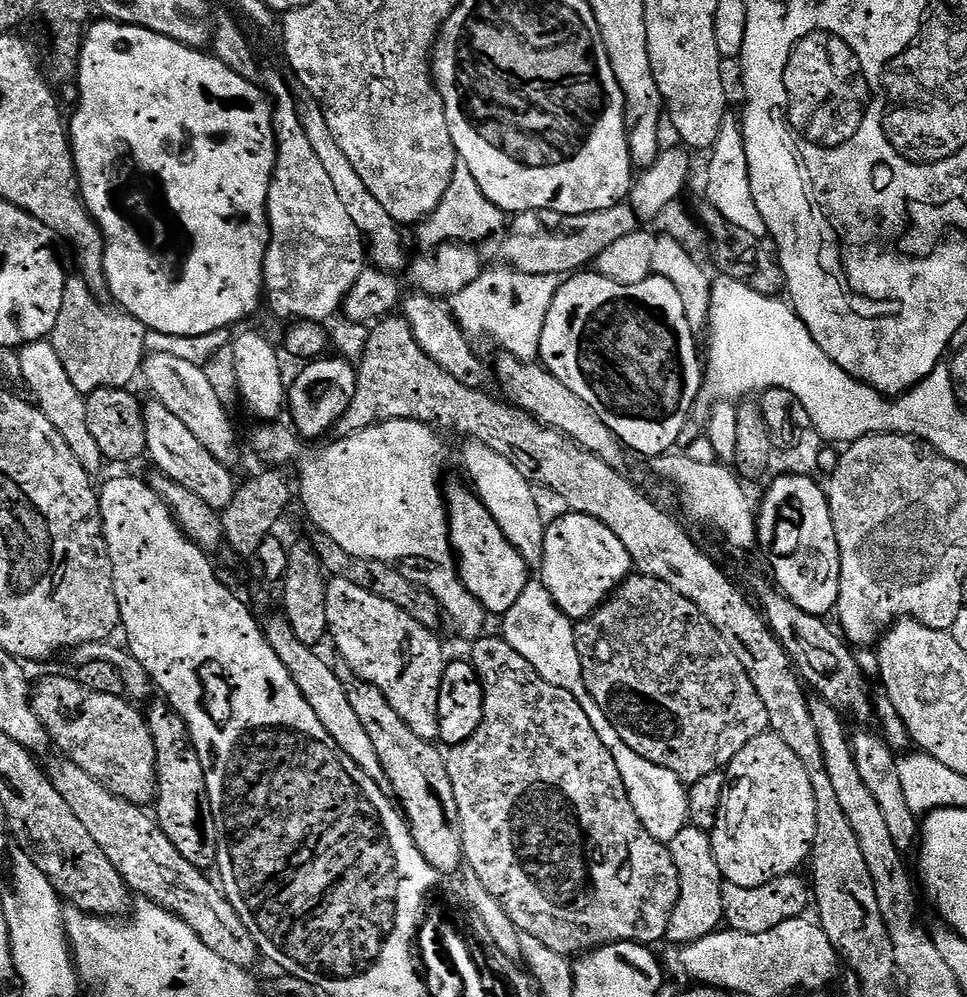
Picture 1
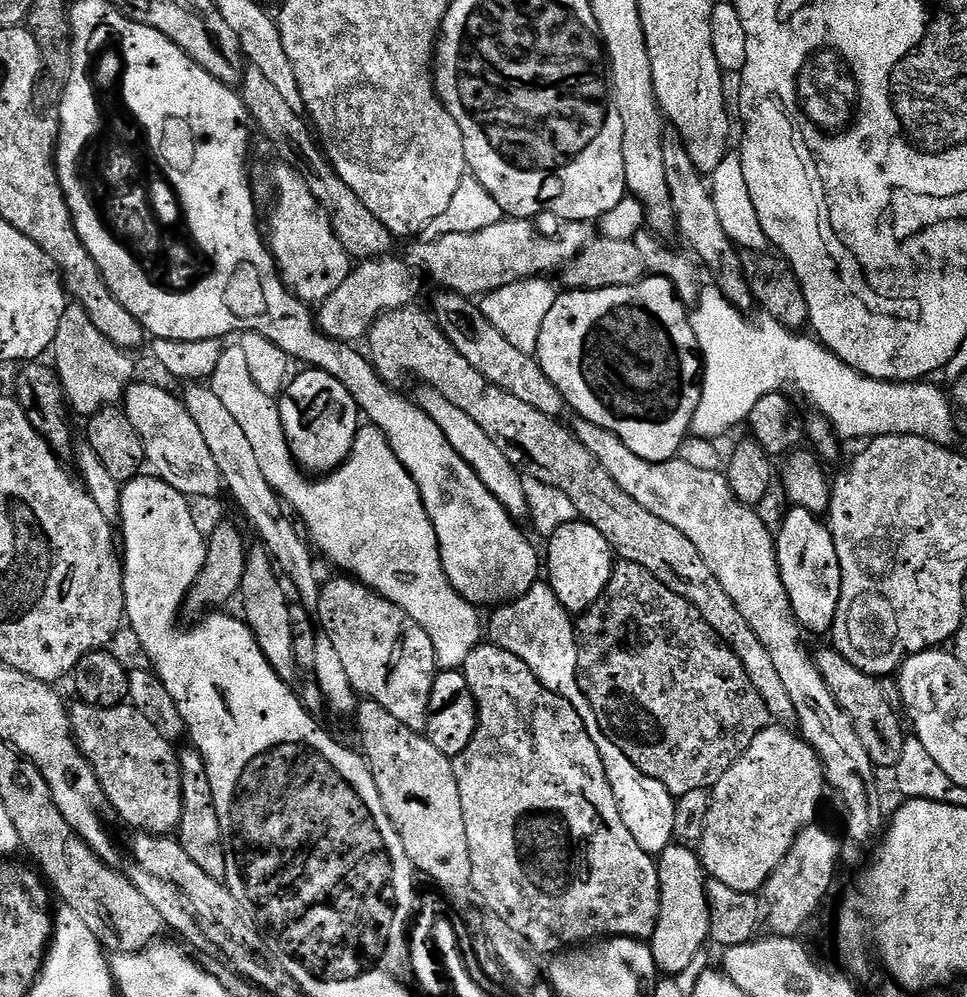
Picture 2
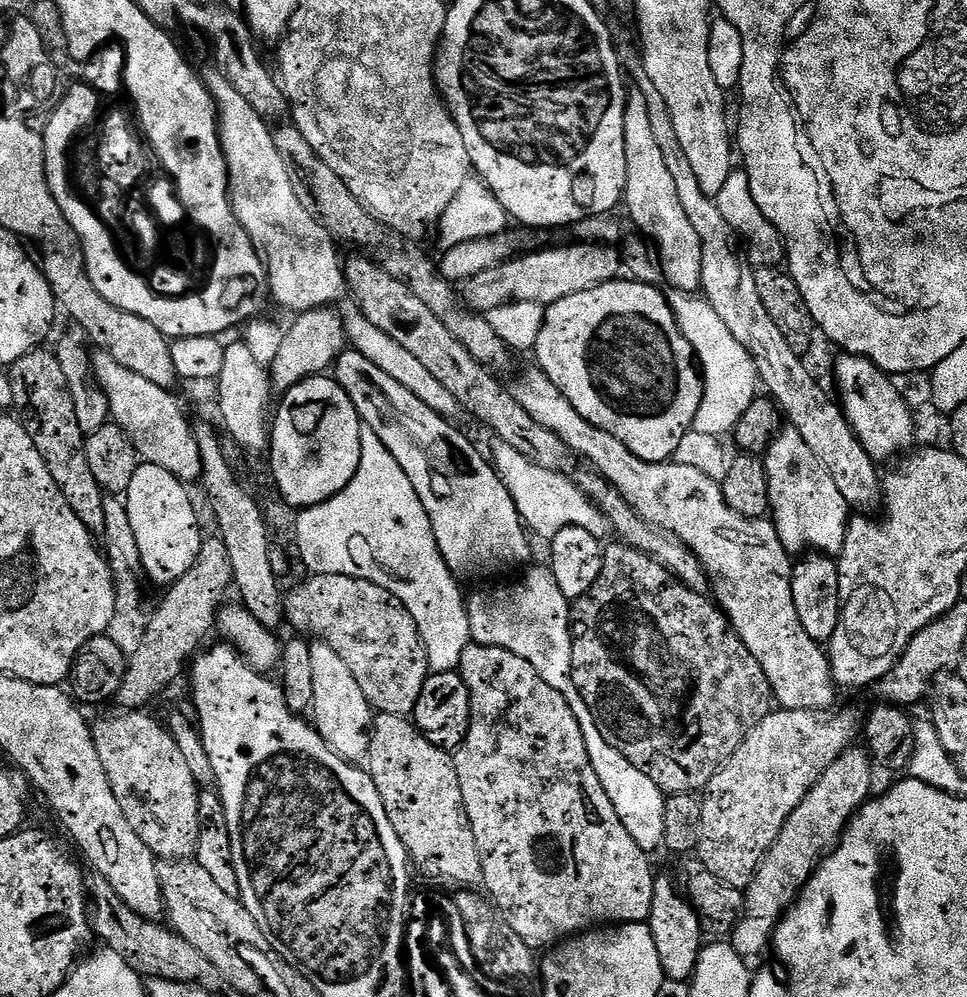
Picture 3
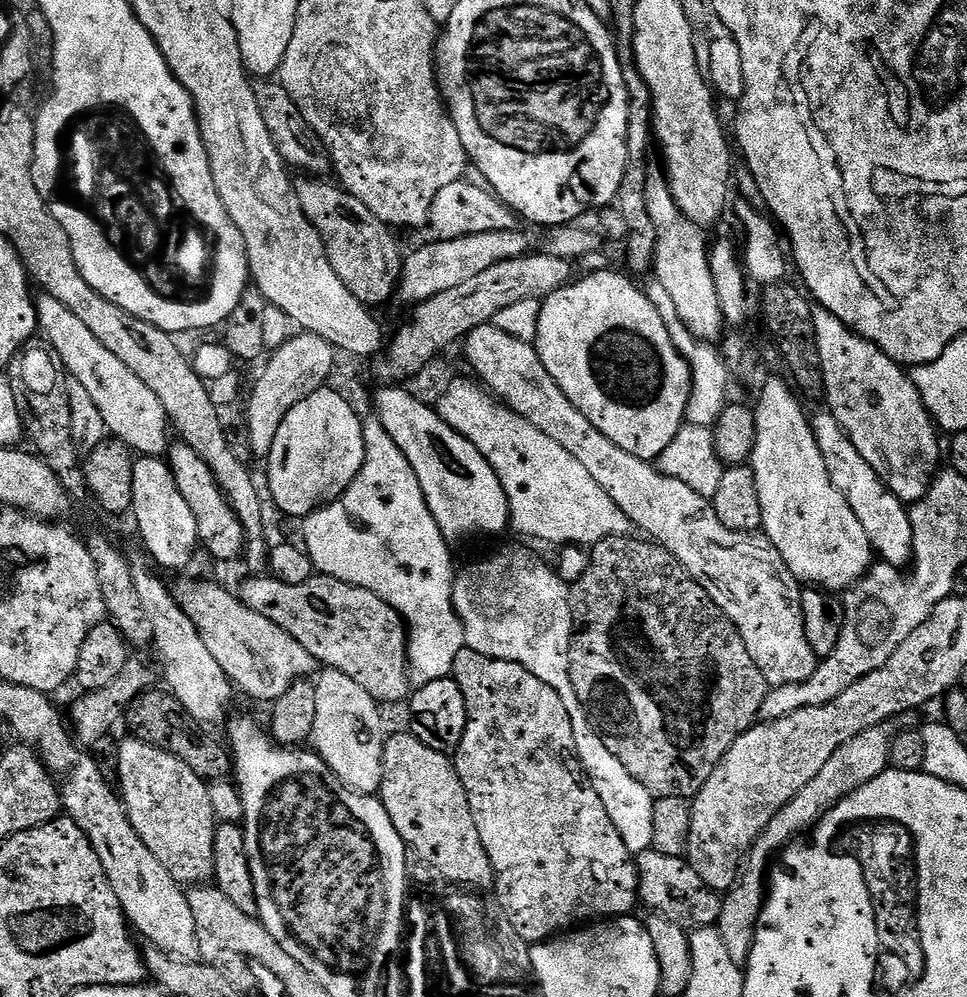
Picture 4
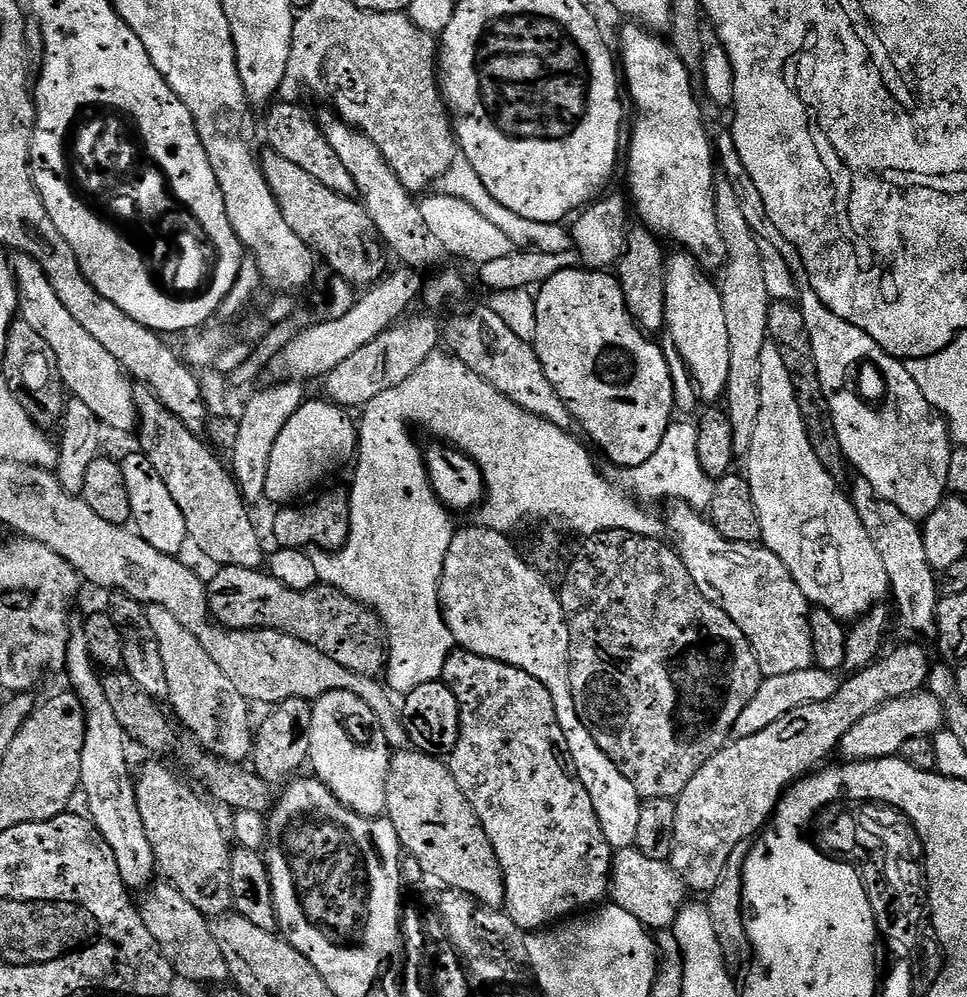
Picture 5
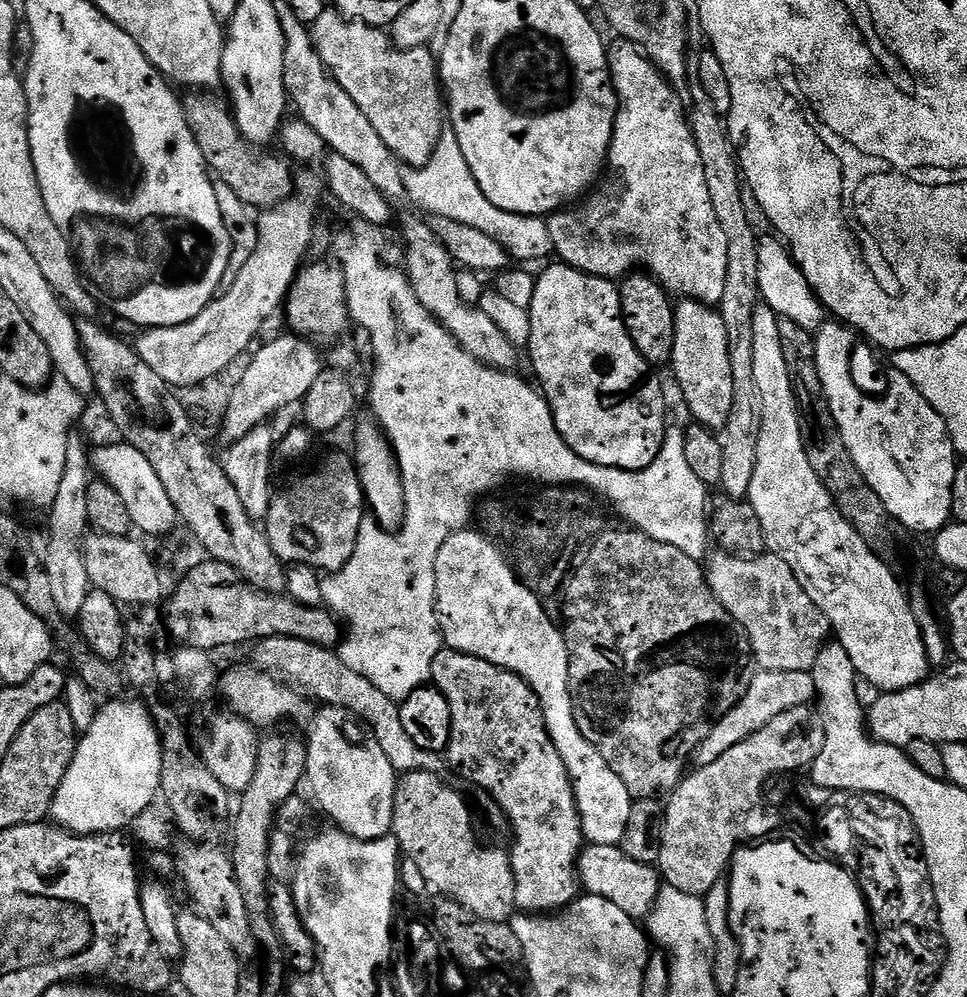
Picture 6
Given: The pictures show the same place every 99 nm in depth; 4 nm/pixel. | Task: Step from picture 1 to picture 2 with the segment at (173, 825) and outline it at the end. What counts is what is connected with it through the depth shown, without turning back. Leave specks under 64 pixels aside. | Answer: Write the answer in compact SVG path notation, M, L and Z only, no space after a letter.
M194 746L180 748L180 785L182 786L182 818L178 829L181 846L194 858L197 866L202 866L210 878L223 881L226 877L226 854L224 853L225 836L218 822L218 810L214 806L214 794L210 790L210 778L202 754Z

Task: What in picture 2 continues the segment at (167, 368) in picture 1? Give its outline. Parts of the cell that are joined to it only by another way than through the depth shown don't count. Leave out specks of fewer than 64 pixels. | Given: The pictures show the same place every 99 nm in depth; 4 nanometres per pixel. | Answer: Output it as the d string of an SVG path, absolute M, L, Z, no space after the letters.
M192 382L186 388L185 392L182 392L182 399L218 465L223 487L227 492L229 490L239 508L248 515L253 528L258 531L259 541L268 549L281 575L292 582L291 587L298 594L301 611L311 618L317 617L320 612L322 582L316 576L315 555L309 543L302 534L302 537L300 536L295 521L292 522L286 516L287 511L279 493L276 493L263 477L251 443L243 433L242 426L235 421L234 414L219 401L209 385Z

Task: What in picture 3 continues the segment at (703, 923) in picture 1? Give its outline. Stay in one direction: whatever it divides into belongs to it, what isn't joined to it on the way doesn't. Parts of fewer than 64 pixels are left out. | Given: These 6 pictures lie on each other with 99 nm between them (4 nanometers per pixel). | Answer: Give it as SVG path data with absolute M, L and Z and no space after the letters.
M656 876L654 882L654 902L650 906L650 914L646 921L652 931L654 947L658 949L658 962L662 962L662 970L669 980L691 981L696 972L696 963L702 947L702 925L681 885L676 884L668 876Z

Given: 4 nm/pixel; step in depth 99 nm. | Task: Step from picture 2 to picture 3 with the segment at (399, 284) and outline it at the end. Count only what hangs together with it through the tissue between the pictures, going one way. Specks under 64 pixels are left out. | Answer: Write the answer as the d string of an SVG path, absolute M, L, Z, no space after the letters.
M317 306L311 308L309 312L299 313L292 325L287 325L282 346L278 349L278 354L274 357L274 362L270 366L270 384L273 389L277 388L277 393L283 394L289 388L295 386L311 376L319 376L327 373L336 363L337 356L346 348L346 337L344 335L344 316L336 313L332 306Z

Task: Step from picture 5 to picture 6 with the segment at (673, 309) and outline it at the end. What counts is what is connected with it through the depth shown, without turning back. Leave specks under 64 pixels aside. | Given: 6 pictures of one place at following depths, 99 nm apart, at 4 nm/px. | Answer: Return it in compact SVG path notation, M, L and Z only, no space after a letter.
M680 302L675 305L676 334L670 371L676 375L676 384L684 395L691 419L705 428L722 430L730 418L734 406L734 374L730 368L730 338L726 338L726 322L715 307L695 302Z

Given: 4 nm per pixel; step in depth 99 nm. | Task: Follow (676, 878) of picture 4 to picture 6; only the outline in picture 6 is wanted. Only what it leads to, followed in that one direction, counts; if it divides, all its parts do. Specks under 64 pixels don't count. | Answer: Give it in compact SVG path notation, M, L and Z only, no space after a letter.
M588 844L580 853L578 865L583 891L590 896L614 902L618 910L630 914L633 920L643 921L652 912L662 887L662 877L653 865L634 862L614 844Z

